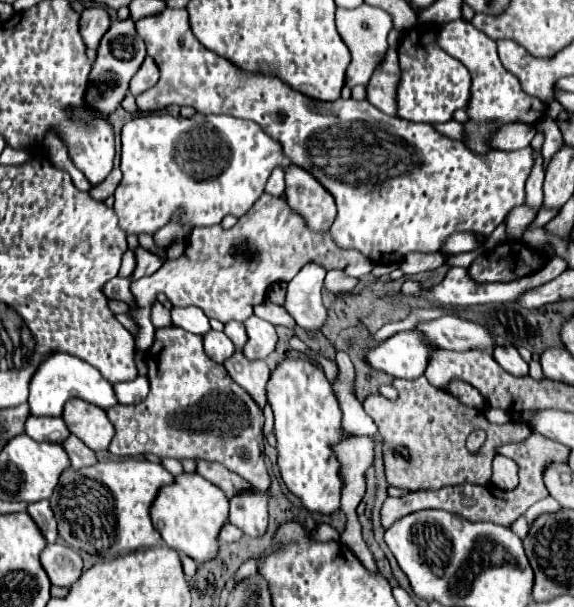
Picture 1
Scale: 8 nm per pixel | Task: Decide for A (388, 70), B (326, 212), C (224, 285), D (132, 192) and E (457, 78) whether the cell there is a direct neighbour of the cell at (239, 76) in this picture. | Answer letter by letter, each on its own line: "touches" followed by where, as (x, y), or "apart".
A: touches (378, 108)
B: touches (321, 187)
C: touches (351, 248)
D: touches (256, 124)
E: touches (415, 121)

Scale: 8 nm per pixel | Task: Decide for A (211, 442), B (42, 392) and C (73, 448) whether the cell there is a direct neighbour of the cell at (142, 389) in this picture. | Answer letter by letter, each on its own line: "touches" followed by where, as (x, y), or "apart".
A: touches (141, 400)
B: touches (114, 394)
C: apart

